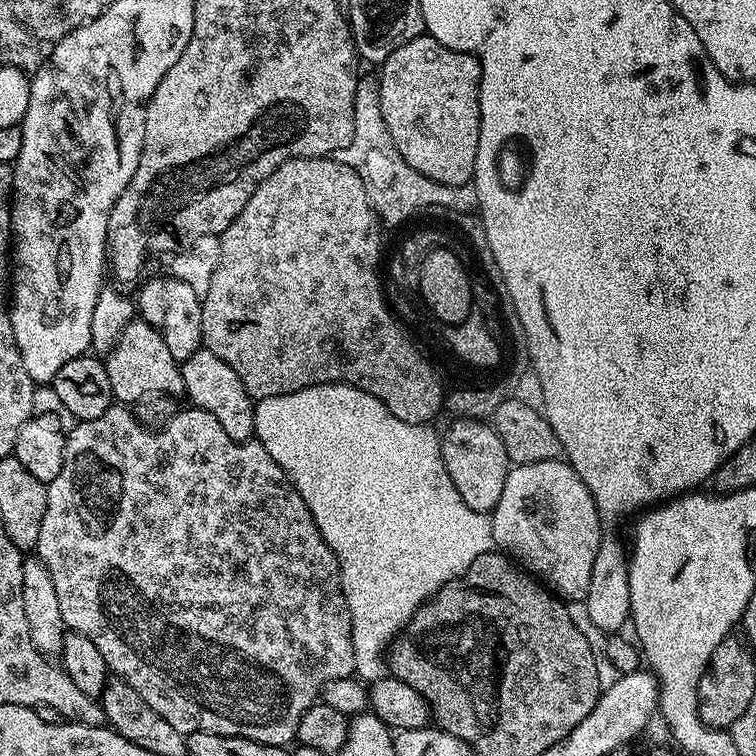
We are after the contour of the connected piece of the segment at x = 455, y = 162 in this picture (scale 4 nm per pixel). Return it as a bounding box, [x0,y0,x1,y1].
[378,34,480,186]

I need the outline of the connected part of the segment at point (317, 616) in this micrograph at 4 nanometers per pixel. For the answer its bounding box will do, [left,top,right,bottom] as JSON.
[34,406,355,746]

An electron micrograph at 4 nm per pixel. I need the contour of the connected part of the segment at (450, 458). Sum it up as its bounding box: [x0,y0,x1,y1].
[440,418,510,514]

